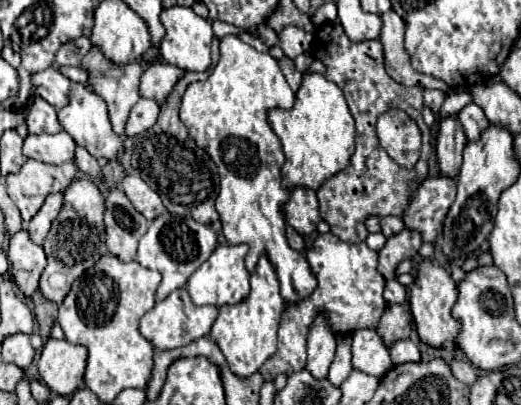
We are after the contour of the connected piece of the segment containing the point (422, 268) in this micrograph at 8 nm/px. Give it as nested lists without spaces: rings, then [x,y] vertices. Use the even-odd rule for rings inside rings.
[[[423,259],[417,267],[415,283],[409,291],[409,311],[417,325],[417,333],[423,343],[431,347],[453,347],[455,337],[459,333],[459,323],[451,317],[451,307],[457,301],[457,285],[453,283],[451,275],[441,267],[435,265],[431,259]]]

